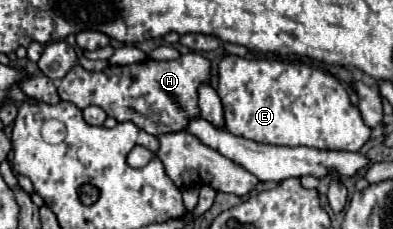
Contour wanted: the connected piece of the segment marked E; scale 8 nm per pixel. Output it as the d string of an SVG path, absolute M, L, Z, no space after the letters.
M227 55L219 63L219 89L217 89L223 111L225 129L237 137L247 137L251 141L267 145L305 145L315 149L341 149L359 151L371 137L371 129L363 123L357 107L351 105L345 87L329 73L307 67L303 63L283 63L269 59L243 59L237 55Z

